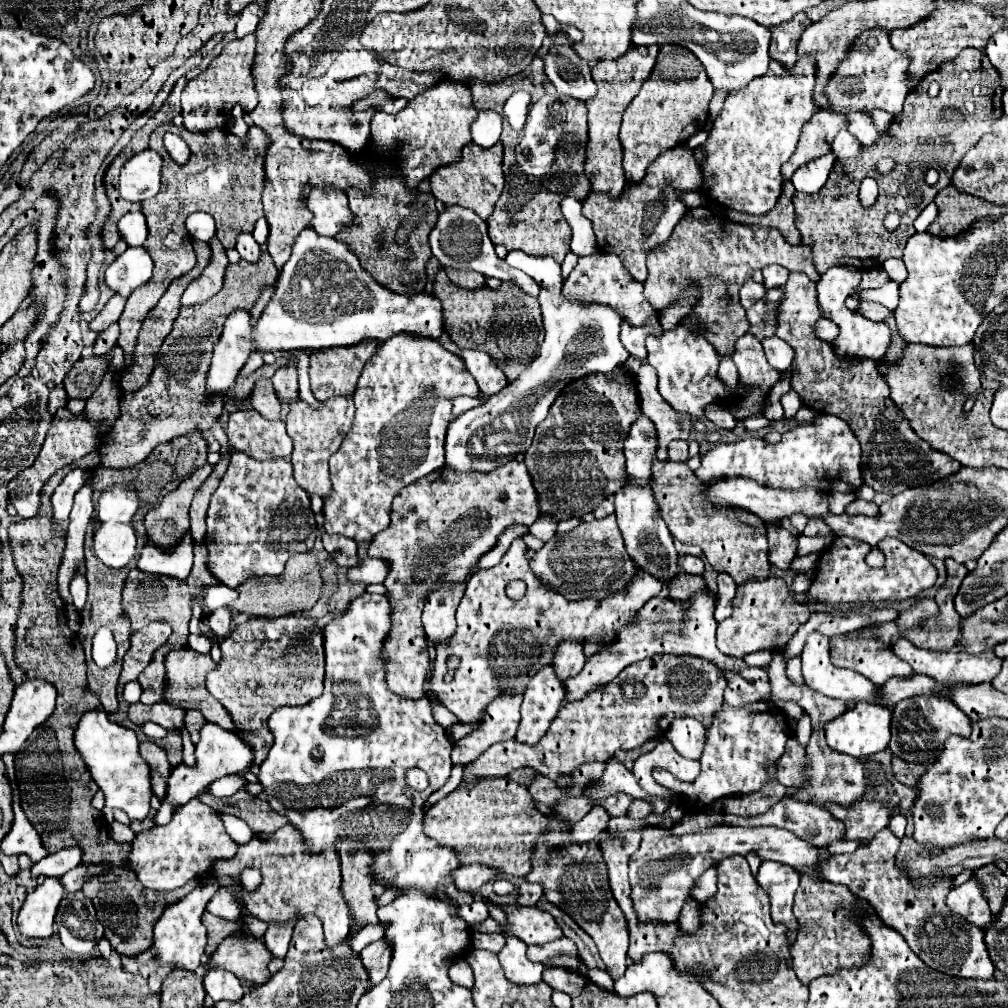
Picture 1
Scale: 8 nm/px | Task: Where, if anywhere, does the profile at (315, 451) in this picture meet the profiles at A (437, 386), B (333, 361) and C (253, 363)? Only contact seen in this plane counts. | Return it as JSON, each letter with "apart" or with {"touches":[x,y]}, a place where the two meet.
{"A":{"touches":[339,448]},"B":{"touches":[335,396]},"C":"apart"}

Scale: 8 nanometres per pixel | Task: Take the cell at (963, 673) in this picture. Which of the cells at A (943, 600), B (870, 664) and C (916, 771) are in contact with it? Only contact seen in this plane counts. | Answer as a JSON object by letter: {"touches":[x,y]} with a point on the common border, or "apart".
{"A":{"touches":[926,648]},"B":{"touches":[901,659]},"C":"apart"}

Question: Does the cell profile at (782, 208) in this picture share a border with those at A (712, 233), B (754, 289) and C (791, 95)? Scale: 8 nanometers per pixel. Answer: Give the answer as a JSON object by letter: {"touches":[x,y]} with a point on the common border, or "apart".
{"A":{"touches":[761,225]},"B":"apart","C":{"touches":[761,214]}}

